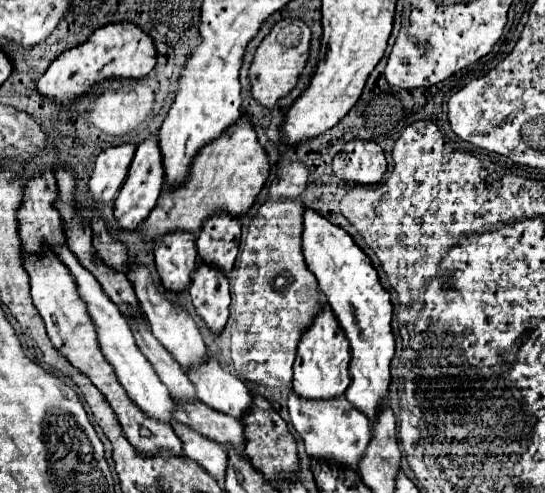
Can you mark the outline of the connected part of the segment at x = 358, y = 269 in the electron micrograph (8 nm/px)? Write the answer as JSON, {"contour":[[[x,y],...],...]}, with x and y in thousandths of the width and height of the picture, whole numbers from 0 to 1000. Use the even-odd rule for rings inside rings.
{"contour":[[[560,424],[556,521],[567,550],[582,562],[585,586],[596,594],[600,615],[633,671],[633,684],[640,688],[644,781],[640,793],[633,793],[633,805],[684,858],[695,842],[692,834],[699,834],[714,809],[717,728],[725,720],[725,688],[717,671],[717,598],[710,586],[703,586],[692,546],[666,505],[648,489],[648,481],[574,424]]]}

